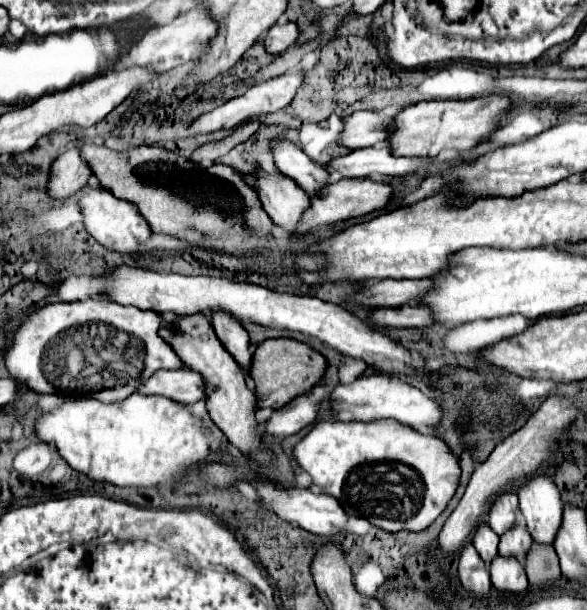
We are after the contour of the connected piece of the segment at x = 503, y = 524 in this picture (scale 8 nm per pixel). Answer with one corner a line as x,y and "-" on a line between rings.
501,494
497,502
491,506
489,512
489,526
497,536
503,536
507,530
511,530
517,524
517,512
519,512
519,502
517,494

